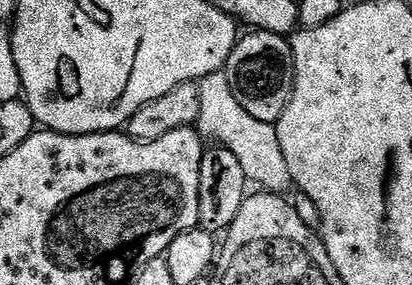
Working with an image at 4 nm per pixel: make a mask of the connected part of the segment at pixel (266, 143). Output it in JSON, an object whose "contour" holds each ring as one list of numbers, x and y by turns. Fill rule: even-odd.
{"contour":[[225,71,208,74,198,84,200,90,200,118,197,122,198,135,206,142,217,142,221,147,232,150,232,155,240,161,247,181,259,189,275,194,286,194,291,191,294,179,288,170,288,162,284,162,284,150,280,150,280,138,277,127,268,122,260,122,260,118,252,118,240,102,236,102,236,94,232,94,232,86,228,82]]}

